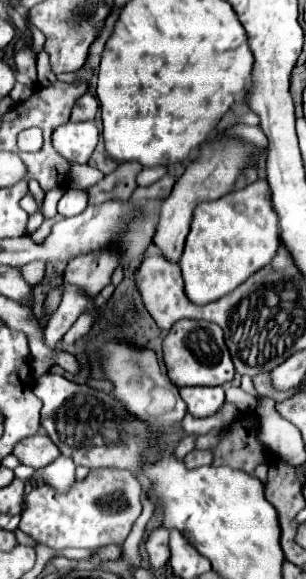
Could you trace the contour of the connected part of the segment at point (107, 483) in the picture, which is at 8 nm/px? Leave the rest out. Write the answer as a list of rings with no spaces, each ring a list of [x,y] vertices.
[[[97,468],[87,474],[85,480],[79,480],[69,494],[57,494],[49,486],[33,488],[25,498],[25,510],[21,512],[19,530],[29,534],[37,544],[49,546],[53,550],[63,548],[99,548],[107,544],[121,546],[131,532],[133,522],[141,514],[141,484],[129,470],[117,468]]]

